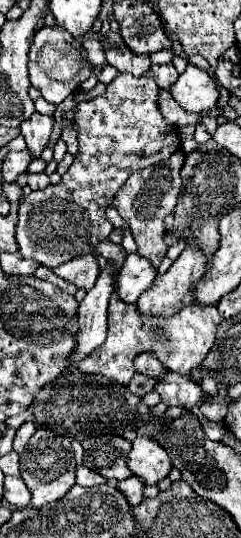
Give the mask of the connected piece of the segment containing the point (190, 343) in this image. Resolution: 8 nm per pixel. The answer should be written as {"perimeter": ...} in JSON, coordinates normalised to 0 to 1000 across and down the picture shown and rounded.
{"perimeter":[[[444,442],[402,457],[402,472],[419,472],[469,494],[469,506],[477,506],[477,513],[469,513],[477,539],[452,558],[452,617],[444,617],[444,636],[427,643],[411,643],[402,654],[386,654],[361,669],[344,669],[344,677],[328,677],[328,688],[344,695],[419,695],[419,699],[444,699],[461,710],[527,717],[535,706],[568,695],[552,669],[585,654],[643,658],[660,665],[660,673],[701,691],[734,691],[751,699],[776,699],[793,684],[834,680],[842,669],[859,665],[859,654],[892,639],[892,621],[917,602],[900,569],[784,565],[784,569],[734,576],[718,587],[627,587],[627,584],[585,587],[585,580],[568,576],[560,565],[527,565],[485,550],[485,513],[502,506],[519,476],[527,476],[510,454],[477,454]]]}

